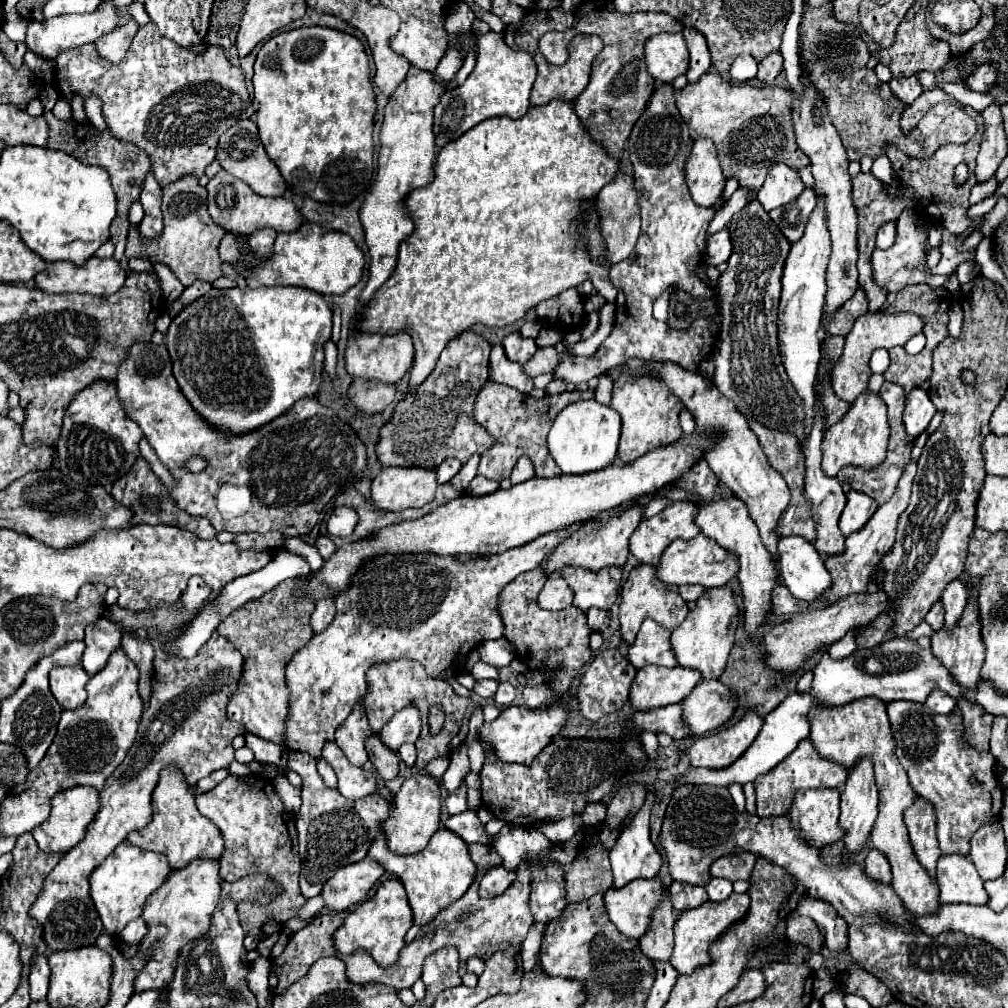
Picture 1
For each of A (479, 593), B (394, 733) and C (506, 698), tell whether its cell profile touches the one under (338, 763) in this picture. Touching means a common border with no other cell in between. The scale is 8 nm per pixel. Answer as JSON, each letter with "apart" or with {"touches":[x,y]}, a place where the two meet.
{"A":{"touches":[325,745]},"B":"apart","C":"apart"}

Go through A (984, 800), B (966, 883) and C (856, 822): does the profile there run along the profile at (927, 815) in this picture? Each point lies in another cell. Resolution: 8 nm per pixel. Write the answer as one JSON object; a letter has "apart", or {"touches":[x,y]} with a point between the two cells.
{"A":{"touches":[936,821]},"B":{"touches":[936,866]},"C":"apart"}

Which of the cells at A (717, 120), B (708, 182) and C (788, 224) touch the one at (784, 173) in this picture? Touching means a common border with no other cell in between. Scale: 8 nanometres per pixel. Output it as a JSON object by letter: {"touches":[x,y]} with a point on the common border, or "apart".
{"A":{"touches":[769,170]},"B":"apart","C":{"touches":[787,202]}}

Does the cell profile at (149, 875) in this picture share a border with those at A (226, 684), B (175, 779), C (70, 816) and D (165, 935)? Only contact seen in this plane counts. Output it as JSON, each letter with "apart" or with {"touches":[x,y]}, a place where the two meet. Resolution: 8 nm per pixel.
{"A":{"touches":[89,886]},"B":{"touches":[152,851]},"C":"apart","D":{"touches":[154,892]}}

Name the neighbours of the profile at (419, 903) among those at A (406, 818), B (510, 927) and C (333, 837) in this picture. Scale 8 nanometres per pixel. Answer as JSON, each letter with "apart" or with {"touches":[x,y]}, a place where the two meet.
{"A":{"touches":[407,853]},"B":{"touches":[462,894]},"C":{"touches":[372,843]}}

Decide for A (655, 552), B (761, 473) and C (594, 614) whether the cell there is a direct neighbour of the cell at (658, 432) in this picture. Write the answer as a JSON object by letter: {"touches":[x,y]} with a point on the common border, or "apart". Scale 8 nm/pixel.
{"A":"apart","B":{"touches":[670,389]},"C":"apart"}

